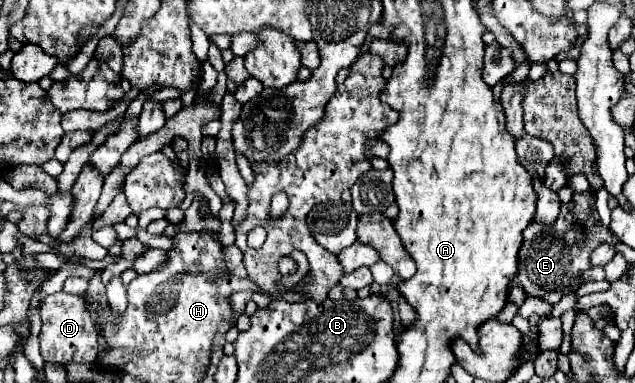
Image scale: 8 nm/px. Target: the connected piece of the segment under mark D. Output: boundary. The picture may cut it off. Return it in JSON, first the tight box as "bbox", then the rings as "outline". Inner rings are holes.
{"bbox":[40,291,98,365],"outline":[[[59,291],[48,295],[40,307],[42,315],[42,331],[40,331],[40,353],[44,361],[68,365],[68,363],[94,363],[98,355],[98,333],[94,329],[94,321],[90,319],[84,299],[78,295],[70,295]]]}

